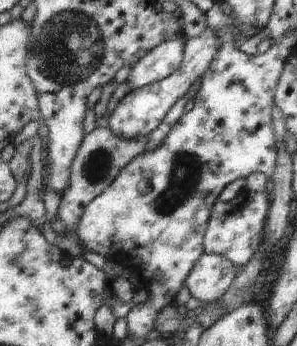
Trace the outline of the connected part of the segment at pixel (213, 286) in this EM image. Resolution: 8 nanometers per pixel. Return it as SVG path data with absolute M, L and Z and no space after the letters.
M205 254L197 260L186 277L191 297L203 303L219 300L236 279L237 266L226 257Z

